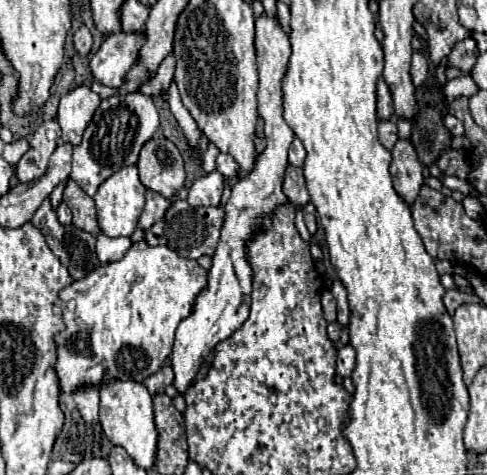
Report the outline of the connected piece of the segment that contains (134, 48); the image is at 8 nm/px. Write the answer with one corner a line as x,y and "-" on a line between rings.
143,33
109,35
101,43
99,51
91,55
89,69
93,73
93,79
107,87
119,87
123,83
125,73
135,63
143,43
145,43

